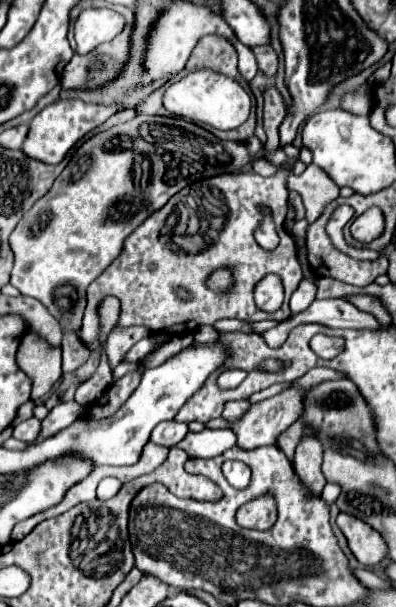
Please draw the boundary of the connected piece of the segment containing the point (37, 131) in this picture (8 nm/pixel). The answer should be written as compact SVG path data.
M57 100L49 106L45 106L29 124L29 134L23 144L23 152L27 156L33 156L35 160L47 162L47 164L59 164L65 154L73 148L77 140L81 140L85 134L101 126L107 118L117 114L121 110L121 104L91 104L83 100Z

